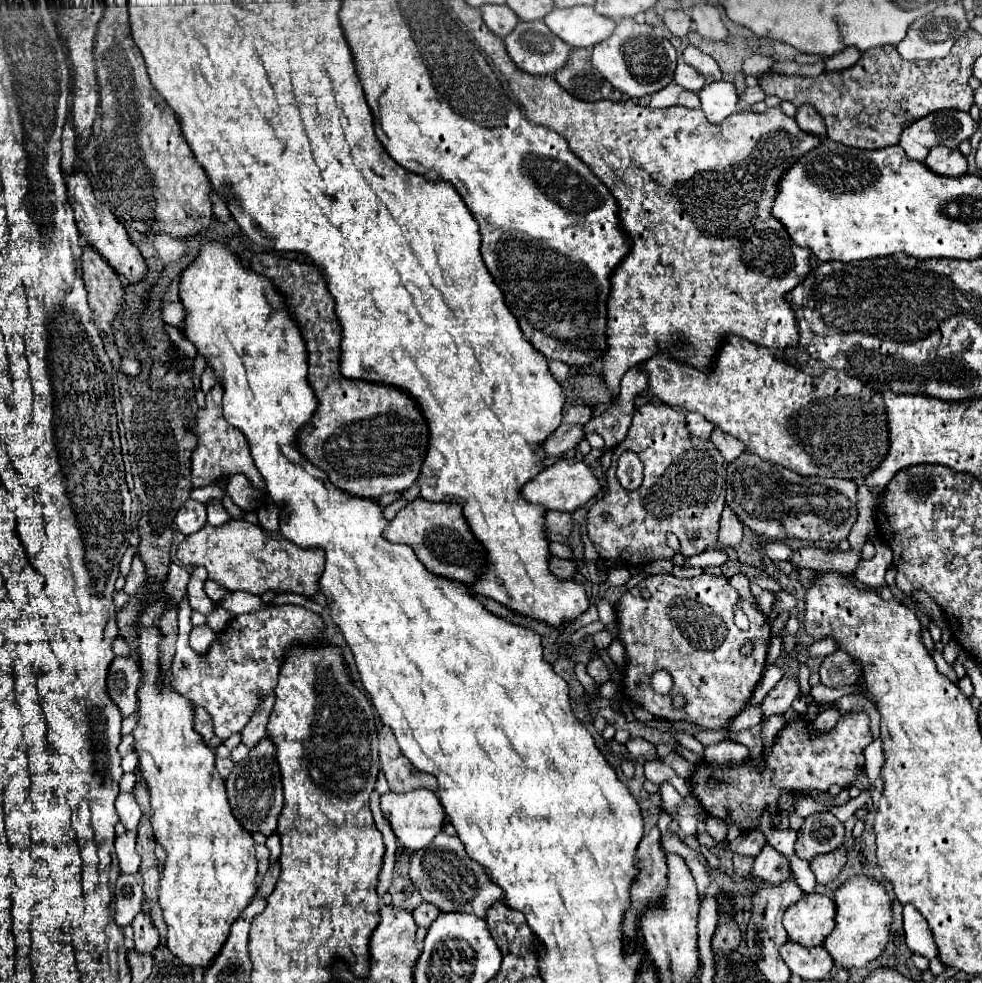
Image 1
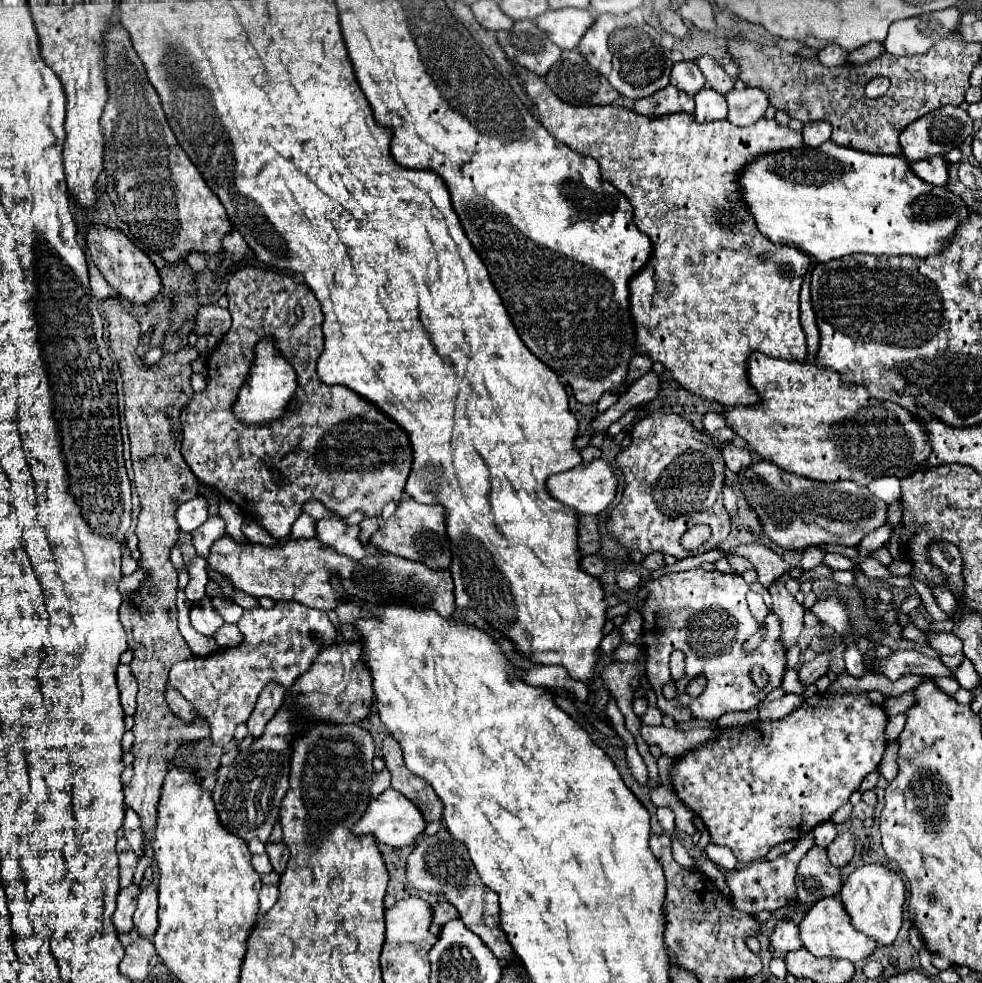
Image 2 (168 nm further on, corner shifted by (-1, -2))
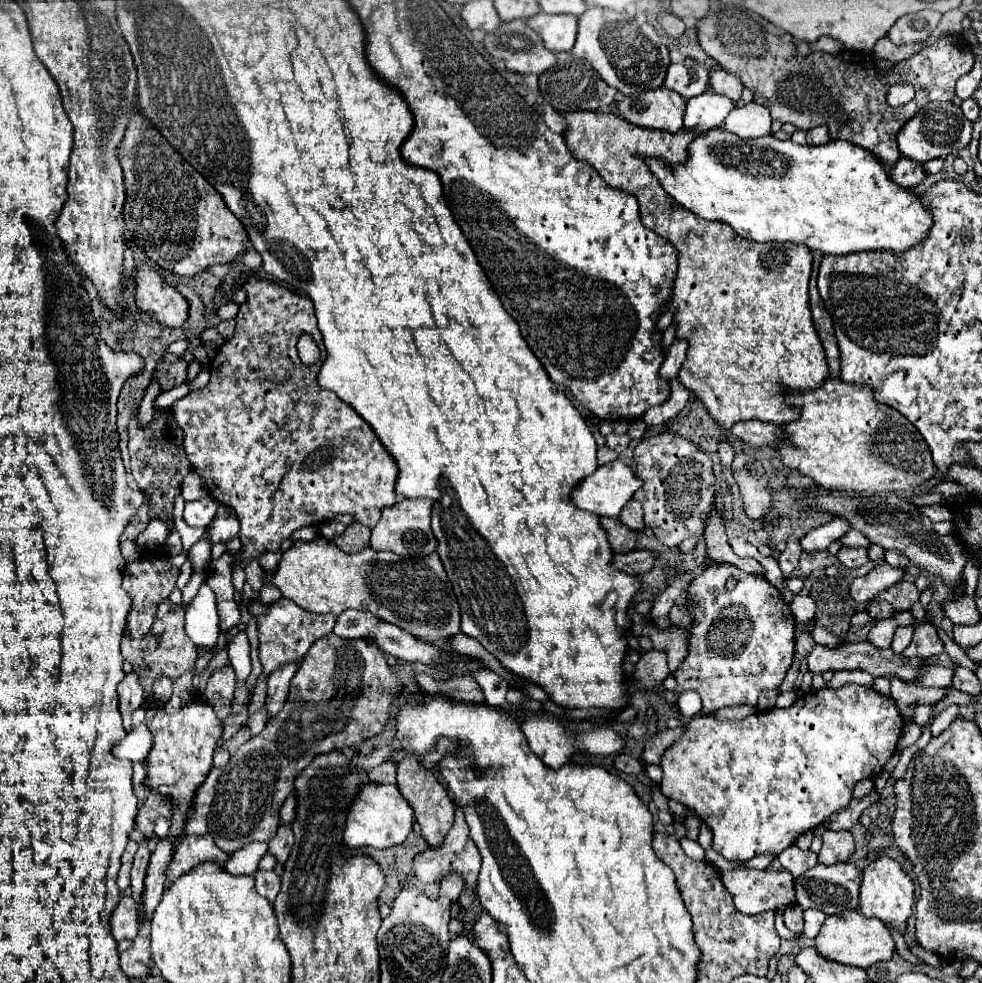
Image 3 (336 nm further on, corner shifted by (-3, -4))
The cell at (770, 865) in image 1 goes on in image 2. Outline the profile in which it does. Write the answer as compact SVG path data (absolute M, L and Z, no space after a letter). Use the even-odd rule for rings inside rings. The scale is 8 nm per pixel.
M809 833L809 835L799 839L797 847L791 853L781 855L775 861L753 861L753 863L745 865L743 869L739 870L727 870L720 867L719 870L725 877L725 883L731 891L733 905L739 911L745 911L745 913L759 913L759 911L765 911L765 909L777 911L783 905L787 905L789 901L793 901L795 899L795 869L797 869L797 863L813 847L813 843L815 843L813 833Z

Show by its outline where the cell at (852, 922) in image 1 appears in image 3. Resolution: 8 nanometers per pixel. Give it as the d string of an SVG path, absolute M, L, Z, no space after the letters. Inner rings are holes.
M879 857L863 869L861 889L859 889L859 907L857 911L865 917L877 917L887 927L905 933L911 909L913 909L913 879L901 869L901 865L889 857Z

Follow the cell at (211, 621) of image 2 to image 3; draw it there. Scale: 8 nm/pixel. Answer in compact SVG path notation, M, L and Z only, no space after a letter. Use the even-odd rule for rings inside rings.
M207 583L185 609L185 631L197 647L213 647L219 639L219 613L215 593Z

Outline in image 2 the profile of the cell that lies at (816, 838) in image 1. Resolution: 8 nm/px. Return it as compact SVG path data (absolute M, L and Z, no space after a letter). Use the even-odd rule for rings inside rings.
M815 845L799 861L795 885L797 885L797 899L807 905L813 905L825 897L837 897L843 887L841 869L833 867L827 859L827 851Z

